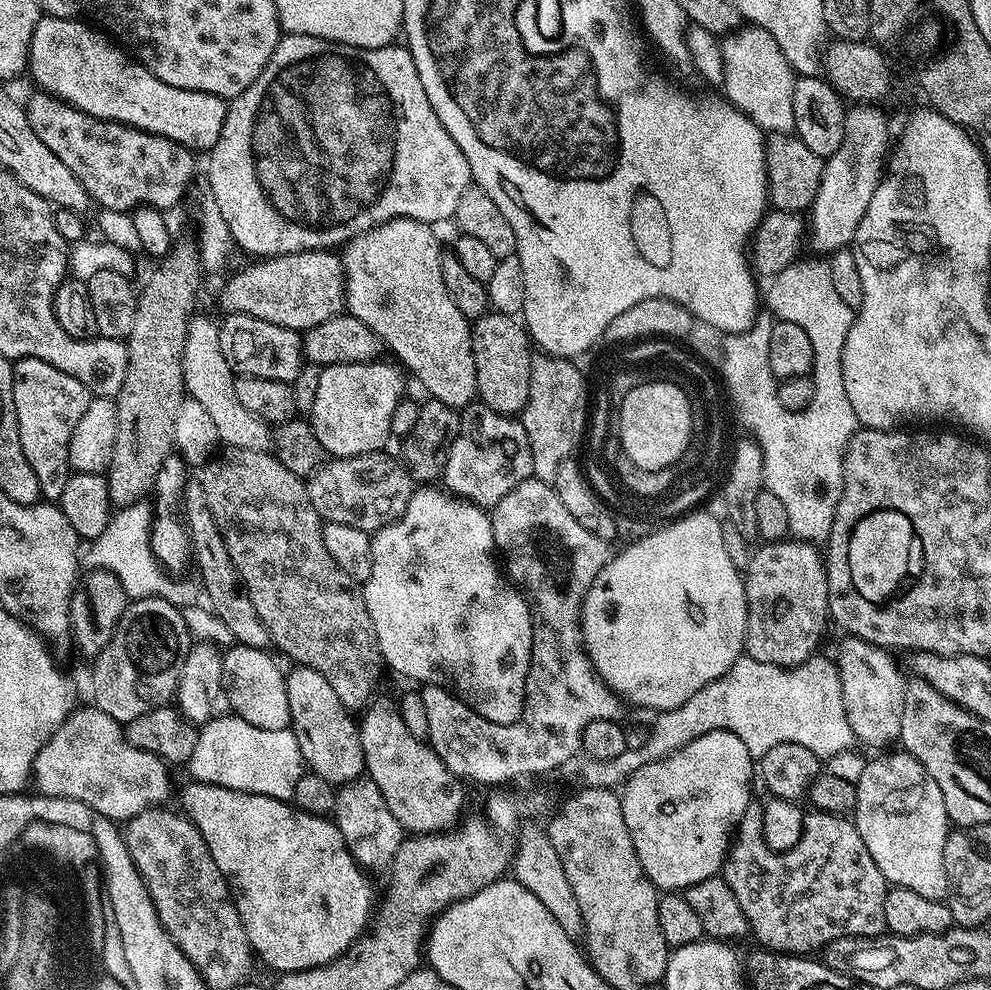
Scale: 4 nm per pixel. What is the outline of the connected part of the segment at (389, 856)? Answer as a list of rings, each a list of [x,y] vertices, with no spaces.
[[[351,780],[349,784],[341,784],[336,788],[334,822],[361,869],[372,874],[377,874],[383,868],[384,871],[391,869],[394,854],[398,854],[398,846],[402,846],[406,833],[398,818],[390,814],[390,806],[386,806],[382,790],[378,790],[372,780]]]

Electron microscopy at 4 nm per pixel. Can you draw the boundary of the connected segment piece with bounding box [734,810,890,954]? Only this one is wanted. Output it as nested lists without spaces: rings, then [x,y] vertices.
[[[819,810],[805,815],[804,829],[800,835],[800,841],[795,844],[798,850],[798,870],[794,868],[790,876],[790,880],[786,880],[786,884],[776,884],[778,890],[772,890],[772,892],[762,892],[760,896],[754,894],[752,890],[752,884],[744,884],[740,882],[738,886],[738,892],[734,892],[734,898],[738,898],[738,902],[742,905],[742,910],[746,910],[746,918],[748,919],[748,927],[751,935],[757,936],[761,940],[765,949],[773,952],[783,952],[785,954],[816,954],[826,947],[830,942],[834,942],[838,938],[843,936],[878,936],[885,931],[884,923],[886,922],[886,894],[890,887],[887,880],[884,879],[882,870],[878,870],[877,864],[874,862],[874,858],[870,858],[870,850],[866,850],[866,842],[862,842],[862,834],[858,834],[855,823],[851,819],[841,818],[839,816],[833,816],[829,812],[822,812]]]

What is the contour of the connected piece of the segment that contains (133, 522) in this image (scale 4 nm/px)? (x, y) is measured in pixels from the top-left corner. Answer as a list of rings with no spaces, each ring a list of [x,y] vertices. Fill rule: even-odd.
[[[144,500],[117,509],[102,534],[87,545],[88,550],[81,551],[78,558],[79,569],[83,573],[93,572],[96,569],[106,569],[114,573],[122,582],[122,588],[130,600],[158,596],[166,598],[179,608],[195,606],[200,600],[199,585],[195,581],[180,580],[184,578],[168,575],[157,562],[152,550],[153,515],[153,507]]]

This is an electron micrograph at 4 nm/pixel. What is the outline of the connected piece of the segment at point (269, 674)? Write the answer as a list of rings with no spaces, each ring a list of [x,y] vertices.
[[[236,644],[223,653],[224,657],[224,687],[223,695],[228,696],[228,704],[233,713],[241,716],[250,726],[258,726],[258,730],[282,730],[291,725],[290,701],[286,698],[286,676],[274,661],[268,657],[269,653],[262,648],[251,648],[245,644]]]

